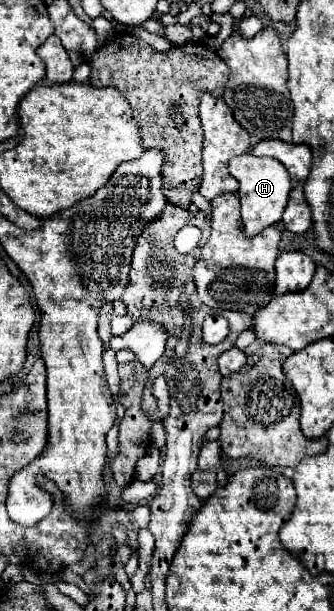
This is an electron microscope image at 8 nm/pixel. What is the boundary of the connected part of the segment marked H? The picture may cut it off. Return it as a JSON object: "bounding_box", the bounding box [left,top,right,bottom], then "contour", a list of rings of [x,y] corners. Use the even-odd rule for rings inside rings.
{"bounding_box":[229,153,291,237],"contour":[[[243,153],[229,163],[229,175],[239,181],[239,201],[241,201],[241,221],[247,237],[255,237],[265,227],[281,221],[283,209],[289,199],[291,179],[287,169],[271,157],[255,157],[251,153]]]}

